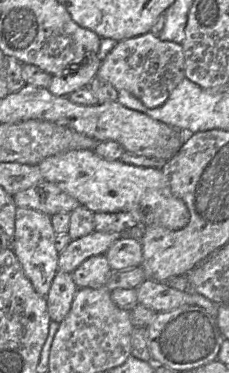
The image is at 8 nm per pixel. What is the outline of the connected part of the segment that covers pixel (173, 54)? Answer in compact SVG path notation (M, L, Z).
M151 31L117 42L101 61L97 77L110 83L117 91L131 93L147 108L160 107L168 100L175 87L186 78L183 47L175 42L162 41Z

